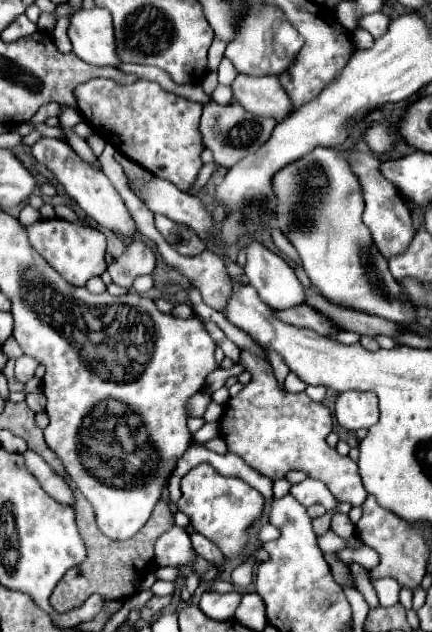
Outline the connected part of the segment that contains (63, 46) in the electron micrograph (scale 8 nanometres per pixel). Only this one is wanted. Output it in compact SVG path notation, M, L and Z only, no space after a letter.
M61 17L53 29L53 41L57 45L57 49L61 53L69 53L71 51L71 43L67 37L67 25L69 25L69 17Z

